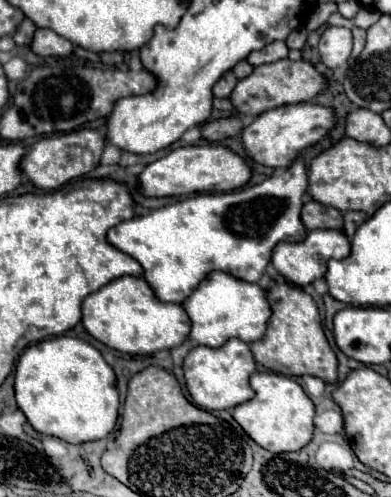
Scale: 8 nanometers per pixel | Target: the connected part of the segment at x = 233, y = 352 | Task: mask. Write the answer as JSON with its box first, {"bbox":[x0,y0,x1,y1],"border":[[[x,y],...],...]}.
{"bbox":[184,339,256,411],"border":[[[228,339],[222,347],[210,349],[210,347],[194,347],[186,359],[184,359],[184,379],[186,389],[192,397],[192,401],[206,409],[206,411],[220,411],[220,409],[234,409],[236,405],[248,401],[254,397],[252,387],[248,385],[248,377],[256,369],[256,361],[250,353],[248,343],[240,339]]]}

